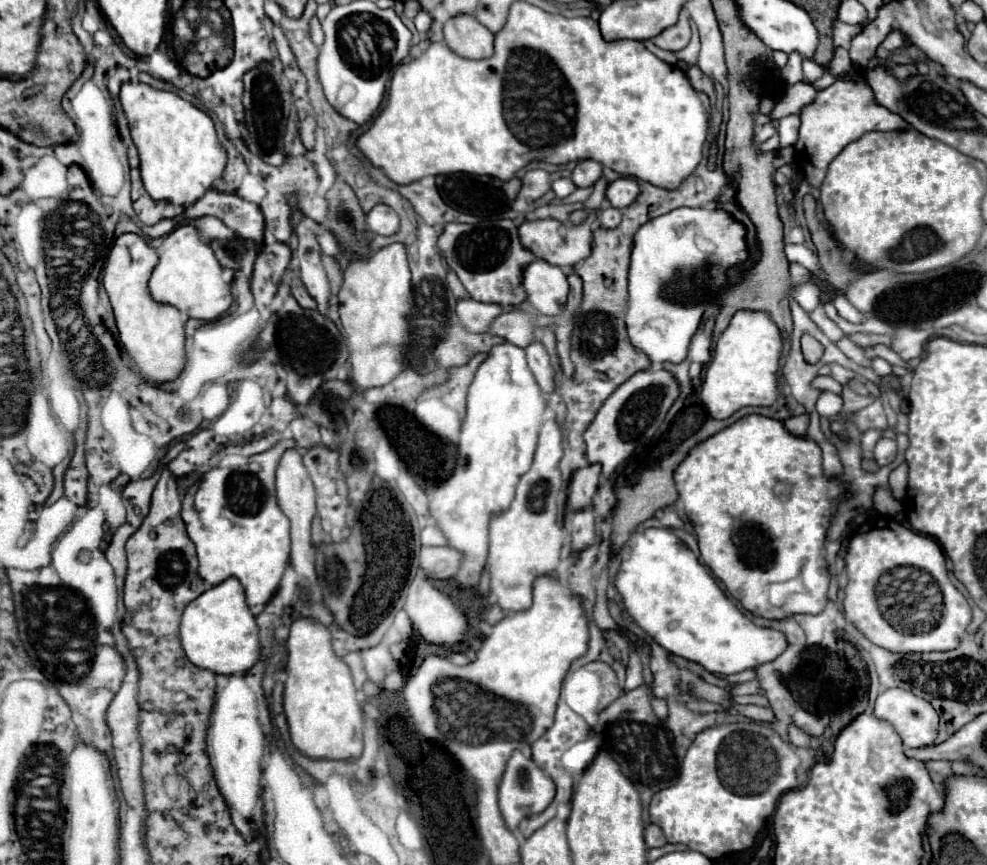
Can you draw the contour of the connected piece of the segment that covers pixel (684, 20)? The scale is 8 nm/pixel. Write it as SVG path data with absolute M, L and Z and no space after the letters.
M680 13L680 19L676 25L664 29L660 35L652 39L660 49L666 51L680 51L688 45L690 41L690 25L688 25L688 15Z

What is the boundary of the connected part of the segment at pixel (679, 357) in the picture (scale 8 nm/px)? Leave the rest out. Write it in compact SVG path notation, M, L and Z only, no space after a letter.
M680 207L644 223L634 237L630 277L628 277L628 313L626 327L634 347L642 349L652 363L680 363L686 359L688 343L696 333L706 307L716 303L728 287L728 269L750 259L746 243L746 225L734 219L726 209L714 207Z

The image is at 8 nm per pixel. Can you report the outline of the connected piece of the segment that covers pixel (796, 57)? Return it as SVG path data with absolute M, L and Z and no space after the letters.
M792 53L788 57L786 67L782 69L782 77L784 77L788 87L802 81L802 61L804 61L804 57L800 57L800 53Z

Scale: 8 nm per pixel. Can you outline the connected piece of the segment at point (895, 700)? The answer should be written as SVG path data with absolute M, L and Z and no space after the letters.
M898 687L896 689L886 689L876 699L874 715L888 721L896 729L896 733L900 735L904 747L928 747L938 737L938 721L940 721L940 717L936 713L936 709L928 701L924 701L923 697L914 695L912 691L898 689Z

